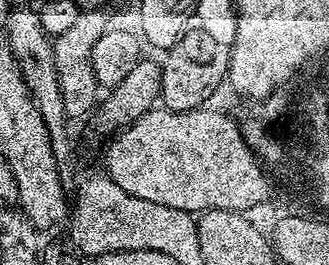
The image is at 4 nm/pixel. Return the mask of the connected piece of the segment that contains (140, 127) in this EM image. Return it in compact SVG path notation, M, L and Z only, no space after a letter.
M151 108L106 142L105 176L117 183L121 191L137 195L137 199L192 215L215 208L239 213L250 211L258 201L266 199L272 178L247 145L240 123L229 114L211 108L190 109L187 113Z

